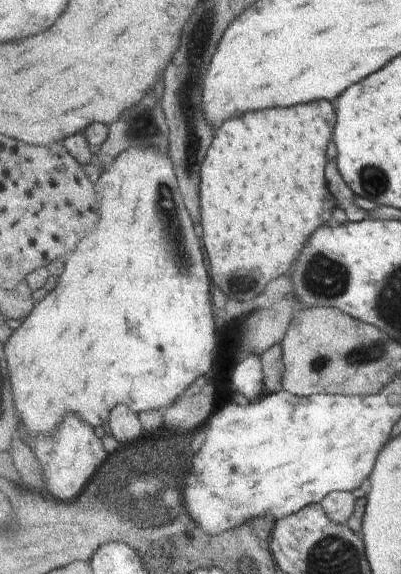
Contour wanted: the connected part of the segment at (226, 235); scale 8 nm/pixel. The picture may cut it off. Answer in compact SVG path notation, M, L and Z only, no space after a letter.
M330 101L268 108L226 120L216 131L202 167L200 209L204 227L204 245L212 273L220 289L232 299L250 302L266 285L280 275L290 273L318 228L332 225L334 211L344 207L326 183L328 143L335 136L337 111Z

